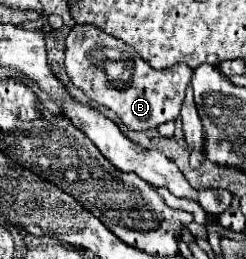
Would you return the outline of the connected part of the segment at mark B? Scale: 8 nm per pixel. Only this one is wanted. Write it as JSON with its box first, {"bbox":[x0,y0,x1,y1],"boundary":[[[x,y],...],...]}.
{"bbox":[65,24,193,130],"boundary":[[[77,24],[71,28],[65,40],[65,72],[69,80],[91,98],[93,104],[101,104],[115,112],[131,130],[149,130],[163,122],[175,120],[185,98],[185,88],[193,78],[193,70],[185,68],[185,64],[153,70],[123,40],[113,38],[91,24]]]}

